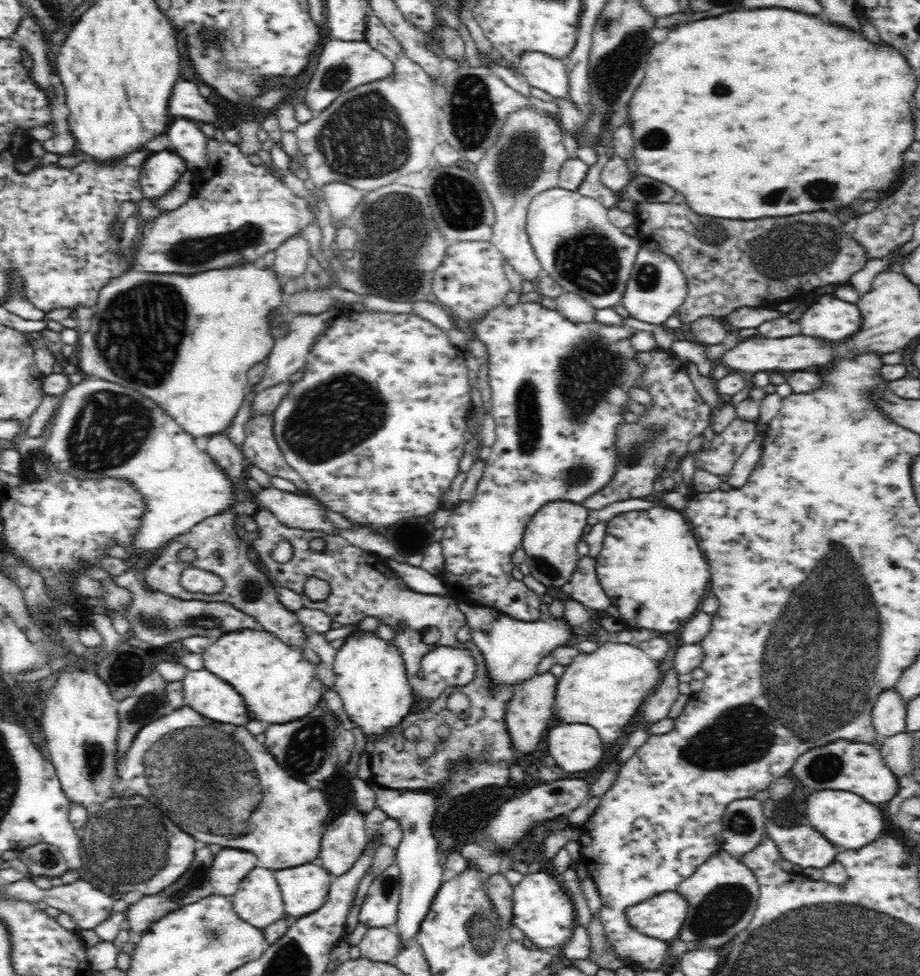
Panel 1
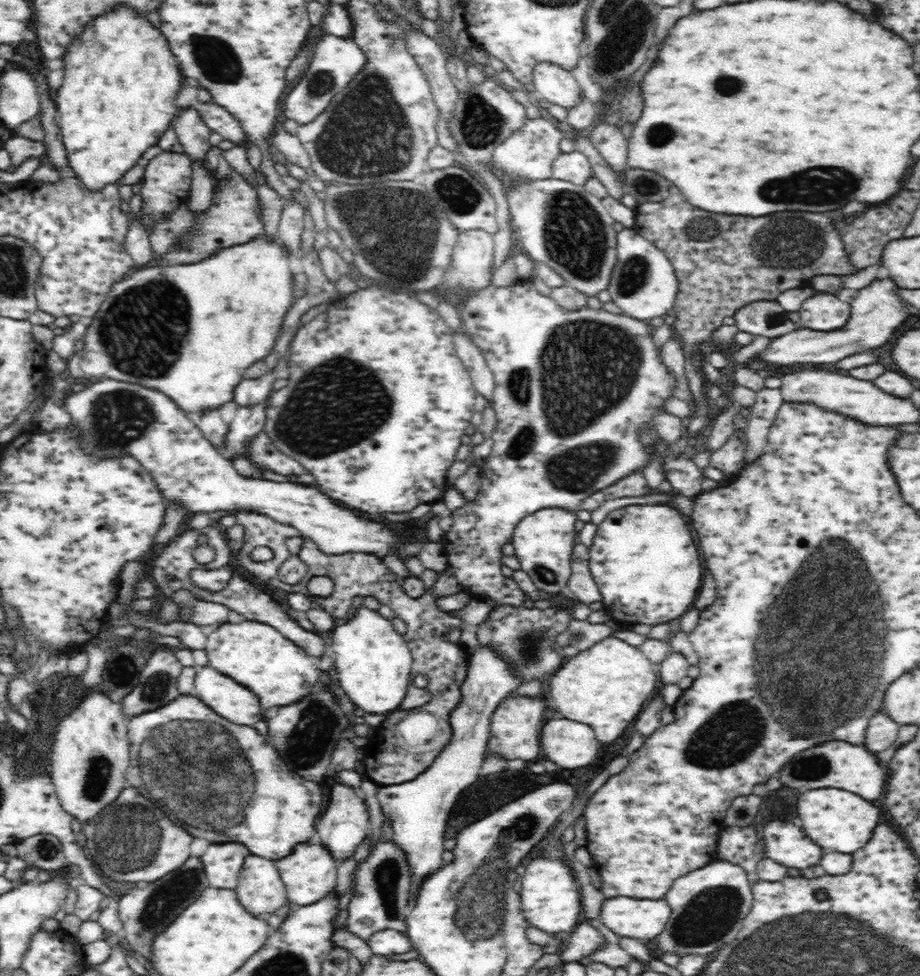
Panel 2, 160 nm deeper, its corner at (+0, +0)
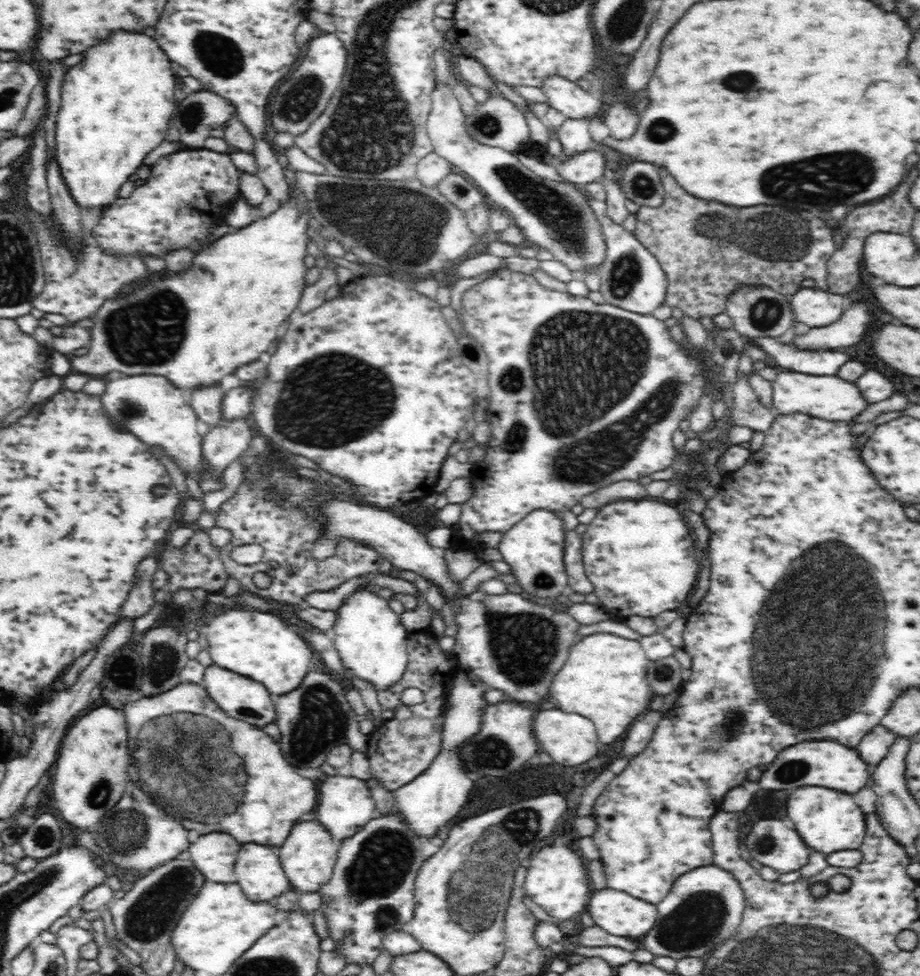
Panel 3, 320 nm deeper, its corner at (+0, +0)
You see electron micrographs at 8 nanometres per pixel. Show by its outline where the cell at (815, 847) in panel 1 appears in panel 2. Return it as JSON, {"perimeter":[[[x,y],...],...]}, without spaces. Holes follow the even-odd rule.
{"perimeter":[[[794,821],[762,824],[760,830],[766,843],[766,857],[788,868],[810,868],[823,860],[824,850]]]}

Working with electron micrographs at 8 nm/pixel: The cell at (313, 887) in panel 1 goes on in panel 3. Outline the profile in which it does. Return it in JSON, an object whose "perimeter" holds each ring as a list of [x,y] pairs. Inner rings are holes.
{"perimeter":[[[312,820],[299,822],[287,842],[277,850],[277,855],[291,888],[299,893],[314,894],[331,882],[340,848],[320,822]]]}

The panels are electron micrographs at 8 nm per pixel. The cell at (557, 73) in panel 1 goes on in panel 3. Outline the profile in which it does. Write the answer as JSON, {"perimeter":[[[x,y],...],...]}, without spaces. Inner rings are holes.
{"perimeter":[[[556,73],[541,80],[541,89],[550,107],[555,108],[564,117],[597,117],[601,101],[586,90]]]}

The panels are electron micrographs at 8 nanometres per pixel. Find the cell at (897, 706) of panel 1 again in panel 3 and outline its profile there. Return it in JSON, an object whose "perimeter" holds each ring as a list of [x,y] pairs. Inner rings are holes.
{"perimeter":[[[878,723],[865,734],[858,744],[856,750],[860,757],[868,764],[876,766],[888,754],[890,747],[894,744],[896,733],[887,726]]]}

